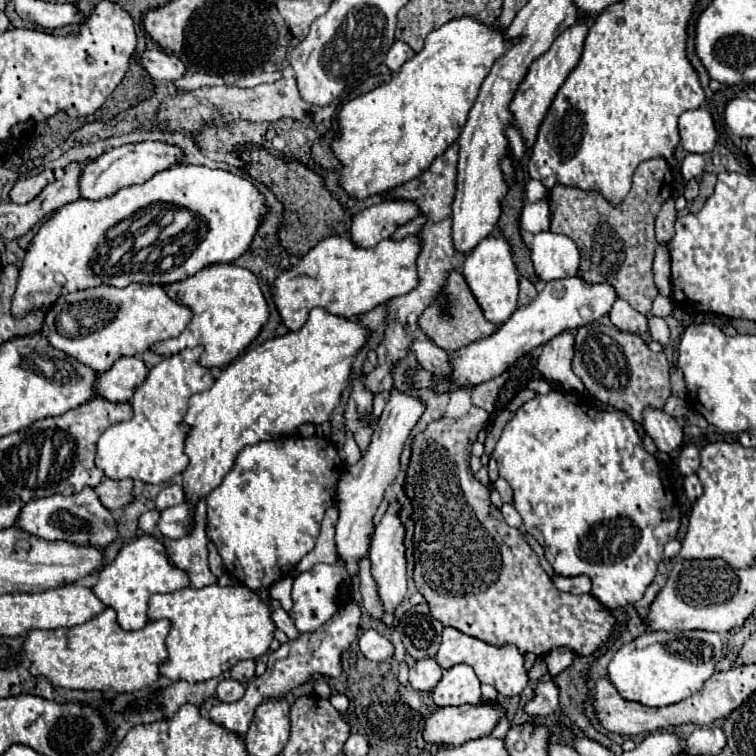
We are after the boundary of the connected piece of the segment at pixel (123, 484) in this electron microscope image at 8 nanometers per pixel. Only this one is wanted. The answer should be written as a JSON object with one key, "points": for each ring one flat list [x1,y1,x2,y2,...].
{"points":[[104,477,96,487,96,495,98,499,102,501,102,505,108,509,108,511,118,511,122,507,126,507,128,503,132,503,132,487,134,487,134,481,132,479,120,479,120,481,114,481,114,479,108,479]]}

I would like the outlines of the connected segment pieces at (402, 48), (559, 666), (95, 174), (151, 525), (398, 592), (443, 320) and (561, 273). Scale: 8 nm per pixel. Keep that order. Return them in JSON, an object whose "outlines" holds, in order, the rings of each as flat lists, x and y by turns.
{"outlines":[[[396,41,392,45,392,49,388,51,388,55,386,55,386,65,388,65,390,71,398,71,412,55,414,55,414,51,412,51,412,47,408,43]],[[558,647,558,649,552,649,550,653,546,653,544,659,548,663,550,675,558,675,566,667,570,667,570,663,574,659,574,651,570,651,568,647]],[[142,141,142,143,130,143,122,147,114,147,94,161,90,161,82,169,82,179,80,179,80,195,84,199,104,199,114,195,122,187,130,187,136,183,146,183,152,179,156,173,166,171,182,161,184,153,176,145,164,143,164,141]],[[156,509,143,513,138,519,138,527,146,533,153,533,155,531,157,522,160,518,160,512]],[[390,501,382,521,374,529,374,541,370,545,370,561,372,561,372,575,378,583,378,595,386,607,388,615,394,615,396,607,402,603,406,595,406,545,404,545,406,529,400,521,400,505,398,501]],[[452,271,450,277,448,277,448,281,446,281,446,285,444,285,444,291,448,291,450,297,452,297,452,307,450,307,450,313,452,313,452,315,450,315,450,317,444,317,442,311,440,311,438,299,434,299,432,305,424,311,424,315,422,315,420,321,418,321,420,329,422,329,438,347,442,347,444,351,454,353,454,351,458,351,458,349,462,349,462,347,466,347,466,345,470,345,470,343,474,343,474,341,478,341,478,339,484,339,484,337,492,335,492,333,500,327,500,325,496,325,496,323,492,323,492,321,488,321,488,319,484,317,484,313,482,313,478,301,476,301,476,297,472,295,472,291,470,291,466,279,462,277,462,273]],[[538,233,530,245,532,263,542,281,574,277,580,273,580,251,566,235]]]}

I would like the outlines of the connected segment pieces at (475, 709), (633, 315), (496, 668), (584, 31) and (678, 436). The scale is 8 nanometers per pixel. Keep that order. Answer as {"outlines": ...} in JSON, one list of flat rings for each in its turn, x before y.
{"outlines":[[[502,703,442,707,424,725,424,739,444,745,462,745,492,733,498,721,506,715]],[[618,299,614,303,608,317,610,317,612,325,616,325,620,331,628,331,628,333,636,333,636,335,642,335,648,331,646,315,632,309,624,299]],[[454,627,444,629,442,645,436,653,436,661,442,669,450,669,458,663,470,665,476,671,480,683,488,683,488,685,496,687,500,697,514,697,514,695,522,693,522,689,528,683,528,671,524,667,524,655,518,651,518,647,514,647,510,643,504,647,494,647,494,645,488,645,476,637,470,637,470,635,462,633]],[[580,17,574,25,570,25,568,29,564,29,552,43,552,47,542,53,538,59,532,61,524,81,520,83,512,103,510,103,510,111,514,113,514,127,520,129,526,147,534,145,534,135,538,133,538,123,542,123,542,119,546,117,546,111,550,109,550,103,554,99,554,95,558,93,558,87,564,83,566,75,570,75,570,71,578,65,578,59,582,55,584,49,584,39,588,35,588,21,584,17]],[[646,409,642,427,654,439,656,447,662,453,674,453,682,445,684,433,680,425,676,423,674,417,666,415,662,409]]]}

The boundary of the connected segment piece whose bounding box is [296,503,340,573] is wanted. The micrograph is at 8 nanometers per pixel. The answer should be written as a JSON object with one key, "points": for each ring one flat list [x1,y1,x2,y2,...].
{"points":[[330,505,324,521,322,521,322,529,316,541,316,547,296,565,298,573,308,571,310,567,314,567,314,563,338,563,338,551,336,551,336,543,334,543,334,531,336,531,336,521,338,521,338,505]]}

